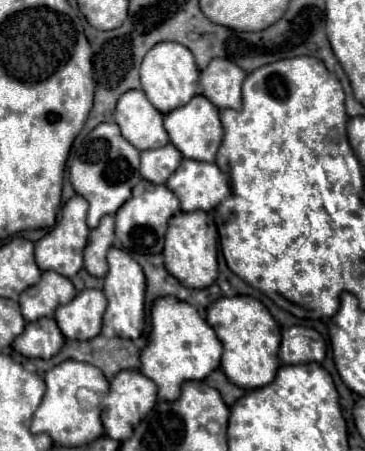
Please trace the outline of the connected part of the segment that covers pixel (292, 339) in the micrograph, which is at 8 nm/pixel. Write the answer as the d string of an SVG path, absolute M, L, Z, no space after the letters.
M289 327L283 331L279 359L283 365L291 363L321 363L325 357L325 341L311 327Z

